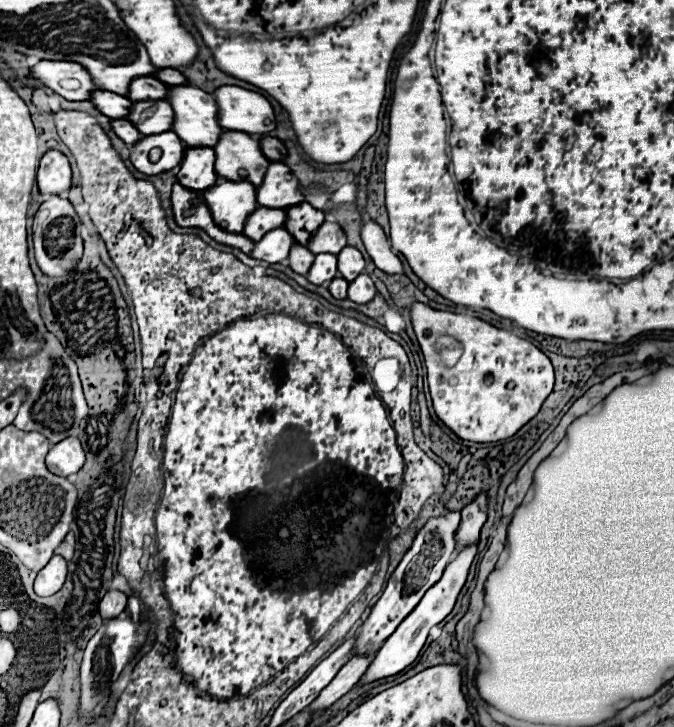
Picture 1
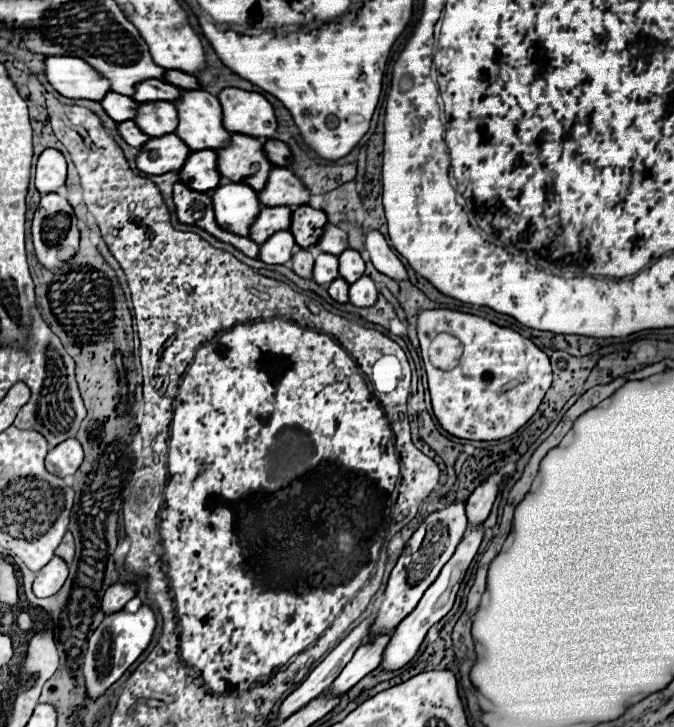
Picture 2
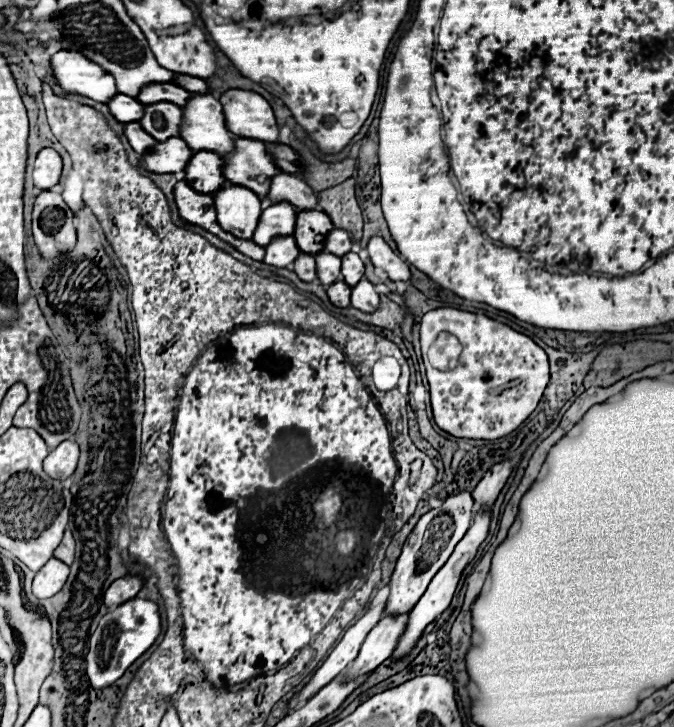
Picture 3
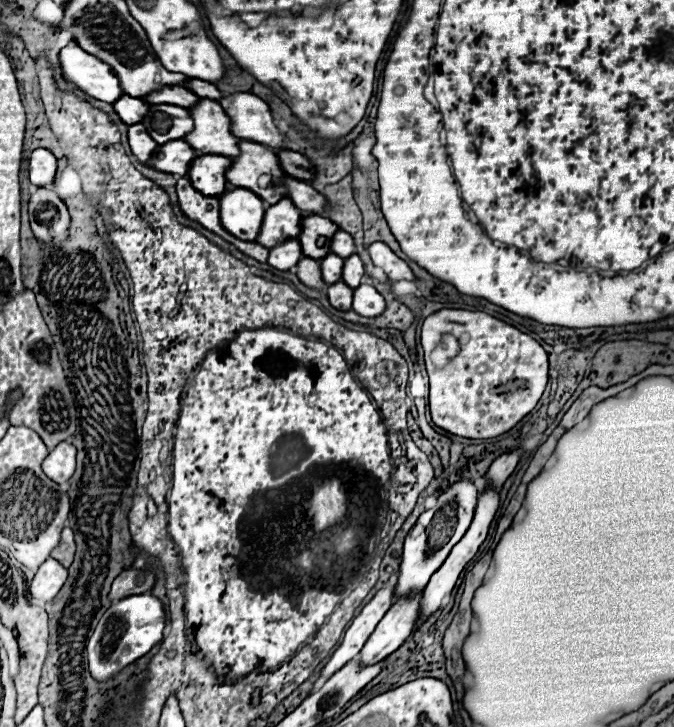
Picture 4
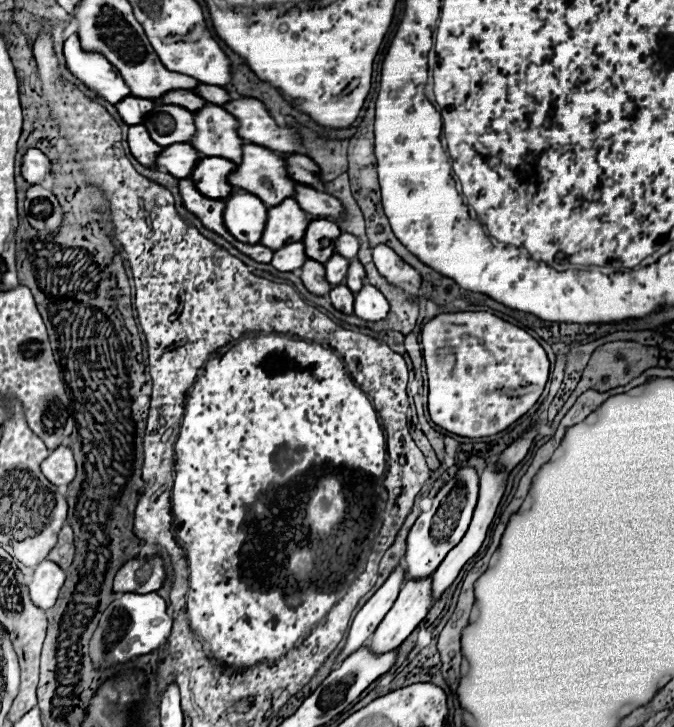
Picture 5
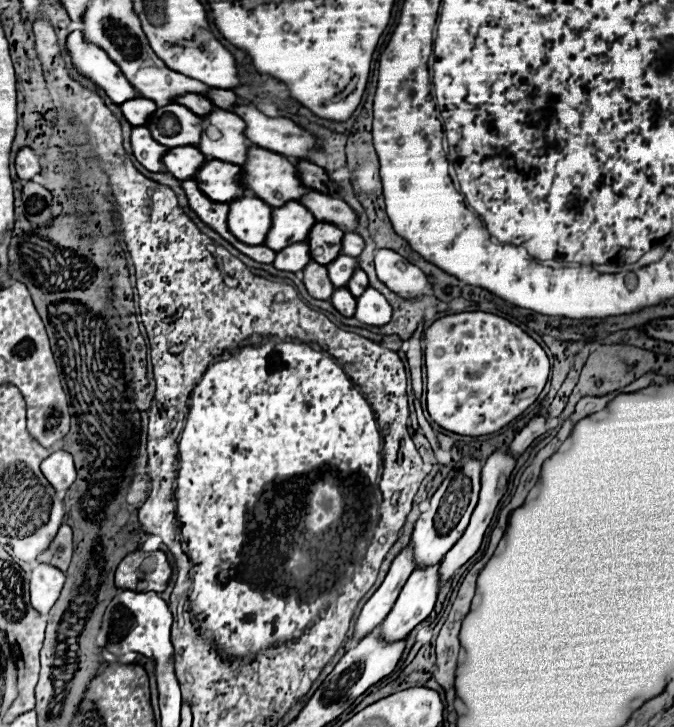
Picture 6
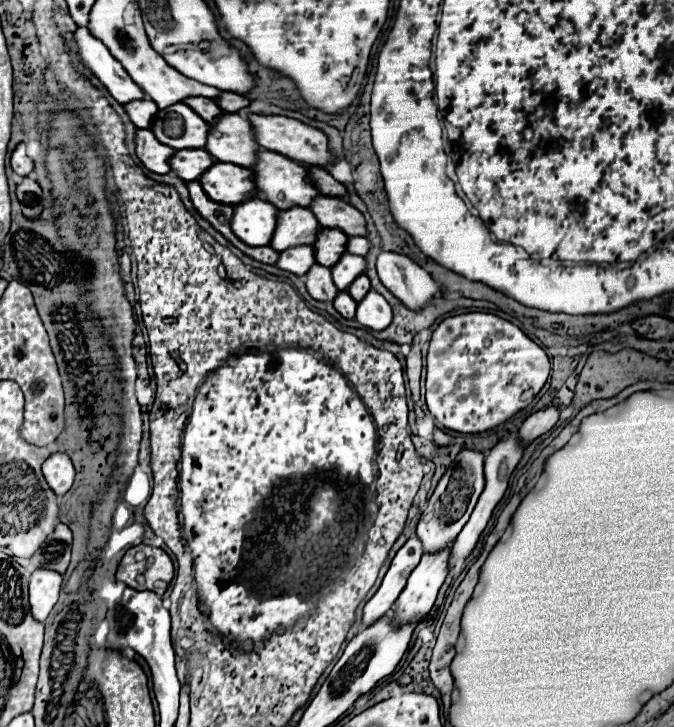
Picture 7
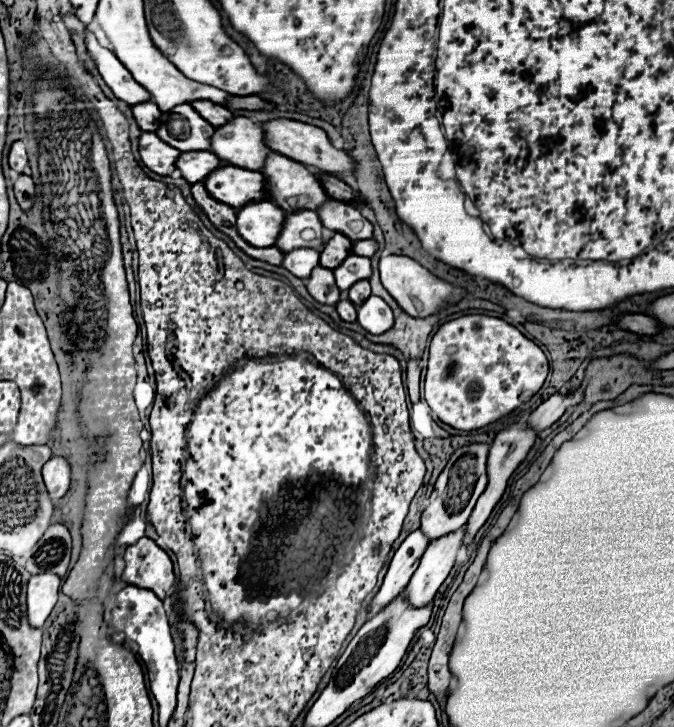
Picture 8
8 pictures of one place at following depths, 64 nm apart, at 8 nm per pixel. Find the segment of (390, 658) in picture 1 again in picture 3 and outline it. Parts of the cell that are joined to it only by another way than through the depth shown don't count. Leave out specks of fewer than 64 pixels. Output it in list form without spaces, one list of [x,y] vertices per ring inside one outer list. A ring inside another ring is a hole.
[[[488,510],[488,512],[480,512],[480,516],[474,516],[472,526],[468,528],[466,536],[460,540],[460,544],[456,544],[456,550],[454,550],[452,556],[448,558],[448,562],[444,564],[444,568],[440,568],[440,572],[432,578],[432,584],[428,586],[428,590],[424,592],[424,596],[418,600],[416,608],[412,608],[412,612],[408,614],[406,628],[404,628],[402,636],[400,636],[398,644],[396,644],[396,648],[394,648],[394,652],[392,652],[394,662],[406,658],[406,656],[414,650],[414,646],[416,646],[416,642],[420,640],[424,628],[426,628],[428,624],[432,624],[442,612],[448,610],[448,606],[450,606],[450,602],[452,602],[452,598],[454,598],[454,592],[456,592],[456,586],[458,586],[458,582],[460,582],[460,576],[462,576],[464,568],[472,562],[472,558],[474,558],[476,552],[478,552],[478,546],[484,542],[486,534],[488,534],[488,524],[490,524],[490,510]]]

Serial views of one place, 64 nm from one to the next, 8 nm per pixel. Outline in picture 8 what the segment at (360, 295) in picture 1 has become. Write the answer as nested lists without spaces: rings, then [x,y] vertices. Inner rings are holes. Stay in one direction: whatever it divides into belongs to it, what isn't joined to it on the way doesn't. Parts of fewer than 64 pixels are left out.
[[[370,296],[360,308],[358,308],[358,322],[364,330],[370,334],[380,334],[392,328],[394,316],[390,306],[380,296]]]

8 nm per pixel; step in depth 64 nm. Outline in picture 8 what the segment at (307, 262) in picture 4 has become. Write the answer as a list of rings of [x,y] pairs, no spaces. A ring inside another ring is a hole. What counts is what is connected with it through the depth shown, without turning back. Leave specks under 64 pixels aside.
[[[316,266],[310,274],[310,278],[306,280],[306,286],[308,286],[308,292],[314,300],[318,300],[320,304],[330,304],[334,306],[336,300],[340,298],[340,290],[336,288],[334,284],[334,276],[332,276],[332,270],[328,268],[322,268],[322,266]]]

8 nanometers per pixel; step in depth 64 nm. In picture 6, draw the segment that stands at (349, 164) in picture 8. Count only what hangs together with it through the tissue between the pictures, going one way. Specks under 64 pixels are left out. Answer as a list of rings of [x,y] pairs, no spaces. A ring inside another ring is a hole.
[[[246,102],[236,104],[232,106],[232,112],[246,122],[246,130],[244,130],[246,138],[260,148],[266,148],[284,156],[308,158],[308,154],[318,144],[318,138],[302,130],[292,120],[270,118],[252,104],[246,104]]]

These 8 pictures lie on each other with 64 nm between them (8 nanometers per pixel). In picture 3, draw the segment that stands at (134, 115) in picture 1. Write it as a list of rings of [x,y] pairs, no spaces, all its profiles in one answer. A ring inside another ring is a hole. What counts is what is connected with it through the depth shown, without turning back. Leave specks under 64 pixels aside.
[[[170,102],[148,104],[144,108],[144,116],[138,122],[150,136],[154,136],[160,142],[160,140],[180,134],[182,108]]]

